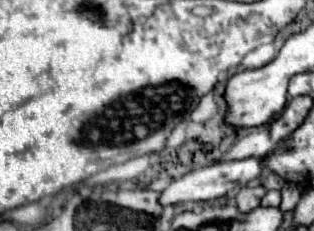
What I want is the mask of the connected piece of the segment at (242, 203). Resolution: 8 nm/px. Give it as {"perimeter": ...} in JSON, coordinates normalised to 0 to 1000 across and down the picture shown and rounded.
{"perimeter":[[[812,797],[812,805],[774,805],[761,831],[755,831],[755,892],[768,918],[793,918],[806,900],[825,892],[831,874],[831,848],[844,848],[844,805],[831,797]]]}

